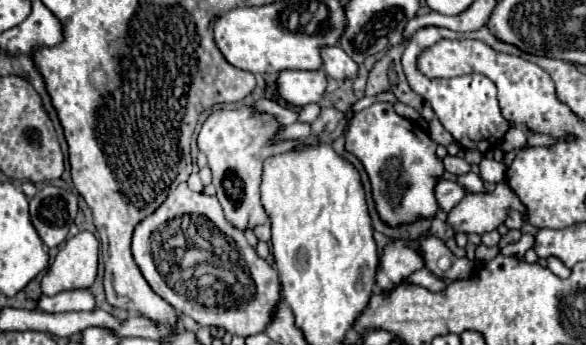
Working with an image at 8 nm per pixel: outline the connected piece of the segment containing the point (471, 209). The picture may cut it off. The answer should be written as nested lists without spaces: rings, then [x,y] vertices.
[[[498,182],[490,194],[466,194],[446,216],[446,226],[456,234],[484,234],[496,230],[508,216],[508,210],[524,210],[506,182]]]

